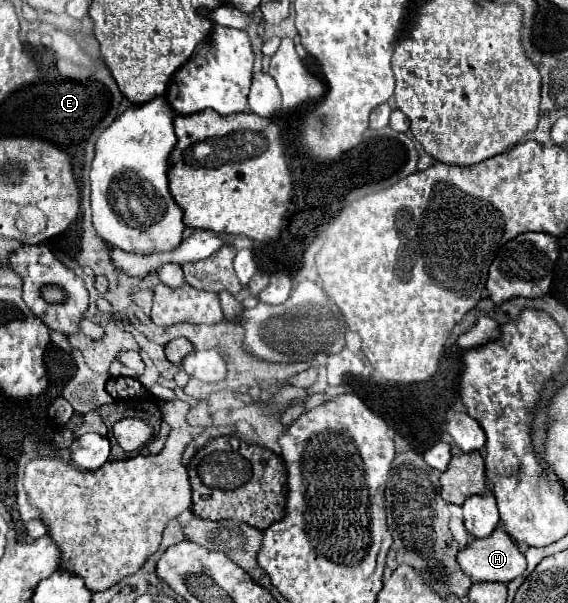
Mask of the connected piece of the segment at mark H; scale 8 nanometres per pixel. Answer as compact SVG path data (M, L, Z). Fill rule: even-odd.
M495 529L485 539L475 539L457 555L457 561L473 581L509 583L527 567L525 555L503 529Z

